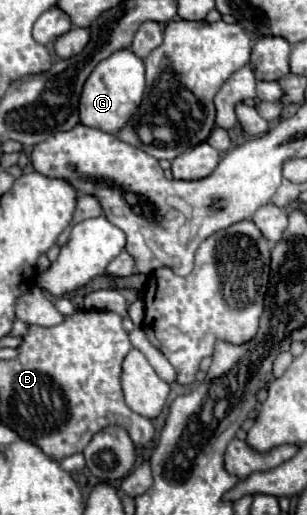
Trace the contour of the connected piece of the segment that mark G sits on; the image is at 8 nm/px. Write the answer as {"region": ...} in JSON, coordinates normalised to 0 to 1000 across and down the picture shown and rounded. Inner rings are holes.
{"region":[[[388,97],[322,120],[283,151],[257,190],[257,237],[290,249],[322,249],[349,260],[381,260],[459,202],[472,175],[472,132],[466,117],[427,97]]]}

